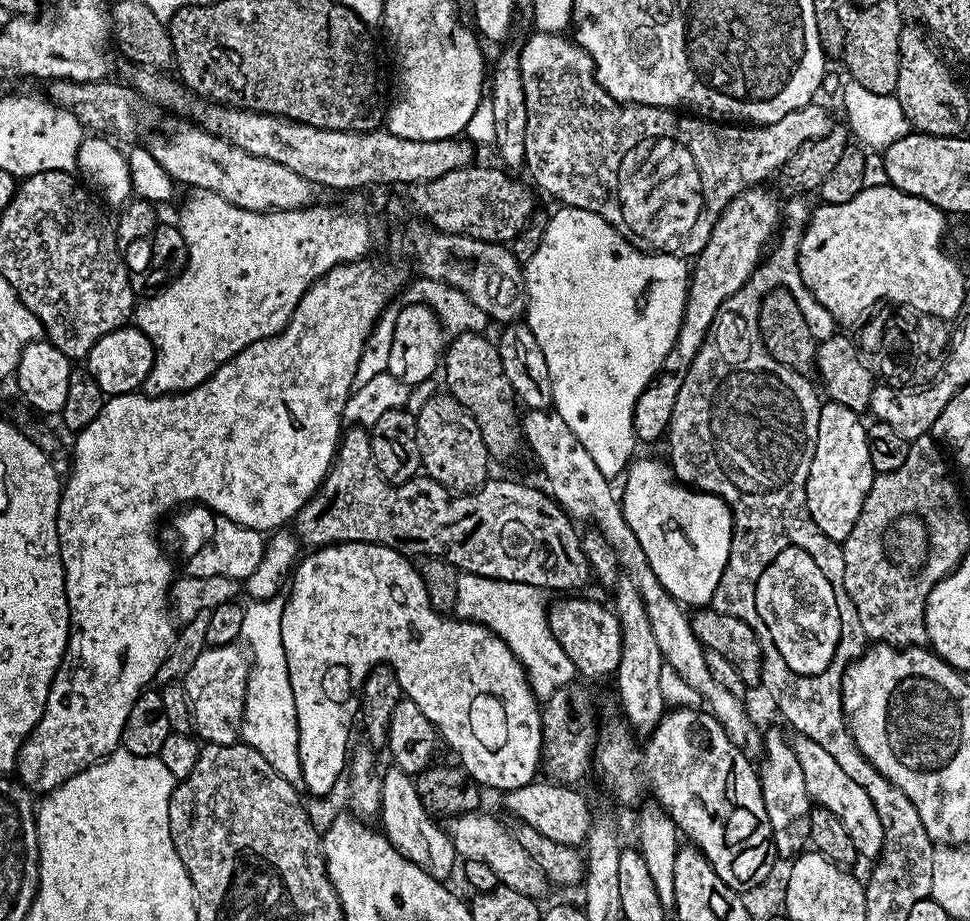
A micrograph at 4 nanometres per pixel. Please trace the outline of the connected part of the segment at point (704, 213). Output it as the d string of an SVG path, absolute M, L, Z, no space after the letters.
M573 42L569 48L527 48L526 45L521 43L520 47L520 68L522 76L522 85L525 91L525 100L526 100L526 140L525 140L525 156L524 156L524 165L526 172L529 172L532 175L531 183L535 185L537 189L541 188L544 192L549 192L554 199L560 200L561 205L570 207L570 208L581 208L582 210L590 210L592 212L599 212L601 218L607 222L607 224L613 224L616 227L617 232L622 234L622 226L620 224L620 216L624 218L624 210L628 208L620 208L620 214L616 212L614 214L614 208L606 208L614 198L616 194L620 192L620 186L622 186L622 180L618 180L618 168L620 168L620 158L626 158L638 144L642 142L650 142L654 145L657 141L667 141L674 142L674 146L682 147L685 157L690 161L692 159L692 164L696 167L696 180L700 183L700 196L704 201L700 204L700 213L696 217L692 217L685 221L685 227L683 230L678 230L678 234L674 238L682 240L680 242L680 248L676 251L675 255L681 258L692 258L700 253L706 246L706 242L710 238L710 234L714 230L714 226L718 222L718 218L726 210L726 206L730 201L738 195L739 192L745 192L748 188L754 188L765 183L764 179L768 175L779 173L780 167L790 158L790 154L794 154L798 149L804 145L808 140L817 140L822 138L828 133L829 128L832 127L834 120L833 117L828 117L828 112L824 108L819 108L816 102L802 106L798 110L794 110L790 114L786 114L786 118L778 118L778 122L773 124L766 124L763 126L737 126L732 122L716 122L720 124L711 124L711 119L708 118L697 118L695 115L692 116L676 116L675 111L669 110L667 108L651 108L648 104L633 104L631 102L624 102L614 99L609 92L599 84L596 80L596 68L592 65L592 59L590 58L588 52L585 48L581 48L579 44Z

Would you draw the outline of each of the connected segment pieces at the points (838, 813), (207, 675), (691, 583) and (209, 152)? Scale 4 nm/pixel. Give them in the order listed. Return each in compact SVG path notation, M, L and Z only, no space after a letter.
M800 736L797 741L794 744L796 757L806 778L808 795L819 807L821 804L826 811L832 812L828 814L840 821L841 826L848 831L848 839L861 857L879 857L884 843L884 823L874 810L870 794L866 794L866 790L858 786L858 782L854 782L854 778L850 778L850 774L846 774L846 770L842 770L842 766L838 766L838 762L834 762L834 758L830 758L830 754L822 750L822 746L818 746L818 742L805 736Z
M236 644L205 647L182 681L192 711L195 735L209 744L234 744L240 736L244 719L244 686L248 683L250 660L238 649Z
M633 459L626 469L623 480L622 511L624 521L630 526L634 538L638 538L638 546L642 546L642 554L646 554L650 570L654 570L660 585L665 588L669 596L680 601L681 605L711 605L714 590L718 590L718 582L722 578L722 574L726 570L726 562L730 558L732 511L728 509L728 505L720 496L712 496L708 492L681 484L672 475L671 467L667 463L659 464L656 460Z
M199 126L187 127L170 133L168 144L164 140L156 140L150 144L153 158L164 167L166 174L170 174L177 185L188 184L189 189L201 188L216 192L222 198L226 198L226 202L255 212L271 212L273 210L285 212L291 208L309 207L315 201L312 199L315 198L316 192L318 193L317 185L312 184L306 178L302 178L302 174L294 174L294 170L286 170L286 166L282 166L278 162L270 162L270 158L258 158L238 146L229 144L221 136L215 136L204 131Z

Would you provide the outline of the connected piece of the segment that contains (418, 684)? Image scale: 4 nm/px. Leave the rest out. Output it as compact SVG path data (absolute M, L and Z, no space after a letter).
M337 542L334 544L327 545L322 548L318 548L307 553L309 556L299 561L295 565L294 575L291 577L292 580L292 593L287 593L284 609L282 610L282 646L286 650L286 662L288 663L288 673L290 674L290 690L294 694L294 710L296 711L296 722L298 724L298 754L300 755L300 780L302 784L305 784L306 787L309 788L310 791L313 792L316 796L324 796L328 791L331 790L332 787L335 786L336 783L341 783L342 777L346 772L346 761L350 756L350 743L348 744L348 699L359 697L360 687L364 685L364 679L368 677L369 668L373 667L377 662L383 662L387 667L393 668L396 671L396 677L398 678L398 682L400 683L401 693L407 699L414 701L418 706L418 710L422 710L422 714L426 714L426 718L431 724L436 728L439 739L441 741L444 740L449 744L450 747L453 748L454 751L460 755L460 761L458 761L459 767L464 769L466 773L472 777L476 781L476 783L480 786L485 786L485 784L489 784L492 788L500 788L499 790L511 790L514 788L521 788L524 784L531 784L533 781L537 779L537 774L541 771L541 752L543 750L543 740L542 740L542 722L540 721L541 714L541 705L538 703L535 696L532 694L532 687L528 684L528 677L524 671L524 668L520 665L520 659L512 653L506 646L504 642L502 642L498 637L493 634L493 632L489 628L485 628L482 624L473 624L471 620L466 620L463 618L453 618L448 614L441 614L439 612L435 612L432 609L431 602L428 601L428 595L426 594L426 586L422 582L422 578L418 573L416 573L415 563L405 553L395 552L392 548L387 548L386 546L382 546L381 544L357 544L355 542Z

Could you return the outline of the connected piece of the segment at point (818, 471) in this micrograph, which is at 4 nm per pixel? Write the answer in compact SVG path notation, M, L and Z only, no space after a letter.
M824 402L820 405L820 417L818 418L818 438L816 439L816 445L814 446L814 454L812 455L812 461L810 462L810 474L806 478L806 507L810 518L818 526L818 530L822 530L822 534L826 534L832 540L842 542L850 534L850 530L854 530L854 522L858 518L858 514L862 510L862 506L866 502L866 494L870 490L872 485L873 471L872 463L870 462L870 446L866 446L866 438L868 437L868 429L865 421L860 421L861 417L854 410L850 410L846 406L841 404L833 404L831 402Z

